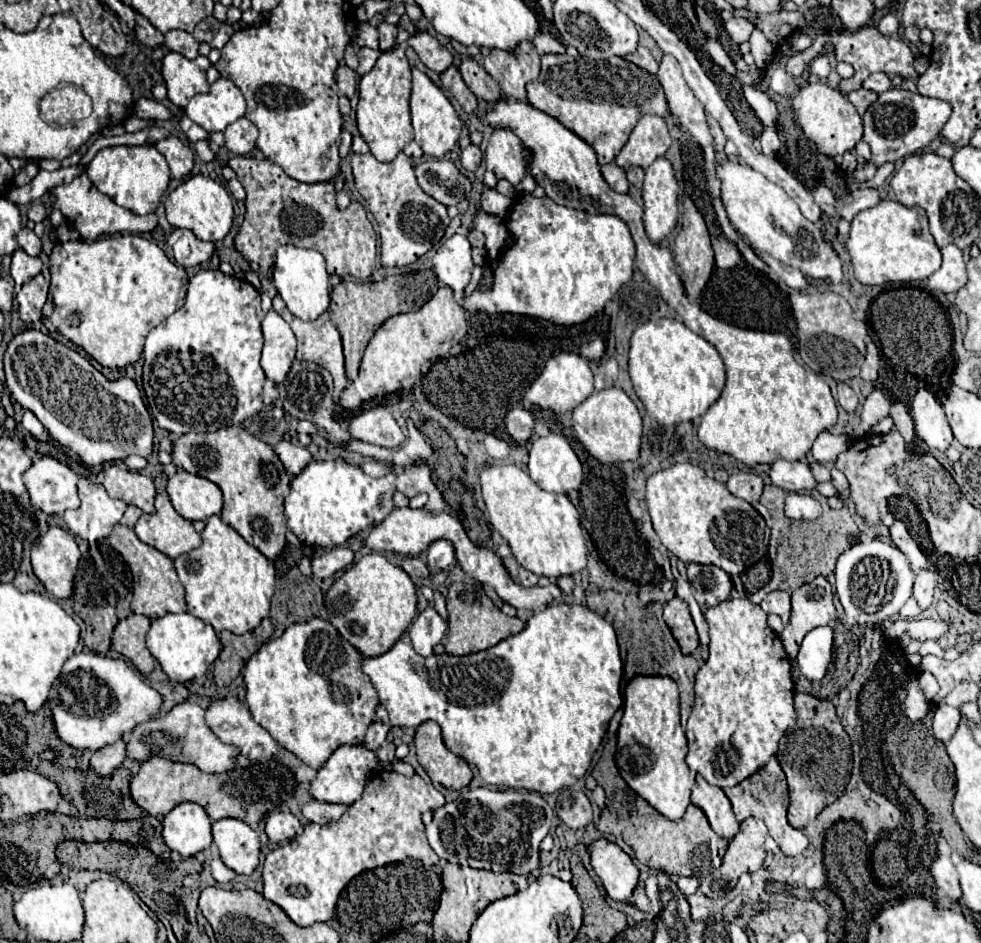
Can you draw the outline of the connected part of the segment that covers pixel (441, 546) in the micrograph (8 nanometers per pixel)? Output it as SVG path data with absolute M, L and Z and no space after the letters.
M448 539L432 541L432 545L428 545L426 553L428 553L426 559L428 559L428 569L430 571L442 571L456 561L454 545Z

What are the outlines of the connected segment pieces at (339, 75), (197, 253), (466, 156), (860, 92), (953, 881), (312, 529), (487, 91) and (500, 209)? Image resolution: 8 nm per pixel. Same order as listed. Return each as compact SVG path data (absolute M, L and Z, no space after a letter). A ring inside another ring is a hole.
M340 65L336 69L334 77L338 88L338 96L345 96L348 99L352 99L356 95L356 81L358 81L356 71L350 69L350 67L346 67L346 65Z
M174 229L168 237L168 245L172 247L176 261L182 267L196 267L206 263L214 253L214 243L200 241L188 229Z
M468 145L468 147L462 151L460 161L462 161L462 165L464 165L468 171L476 171L476 167L482 163L482 151L480 151L480 147Z
M864 87L848 93L848 101L856 107L856 111L858 111L860 115L866 113L866 109L876 101L876 97L878 97L878 95L876 95L874 91L868 91L868 89L864 89Z
M940 839L938 843L938 857L934 859L934 865L930 869L936 885L938 885L938 891L946 897L950 897L952 901L958 901L962 897L962 891L960 891L960 883L958 883L958 873L956 873L956 867L952 865L950 861L950 847L944 839Z
M342 459L312 461L290 483L290 493L284 499L286 525L306 545L328 549L344 545L348 537L380 523L394 509L394 483L394 473L388 473L382 479L372 479L358 465L350 465Z
M462 57L458 69L460 69L466 85L470 87L470 91L472 91L478 99L484 99L484 101L488 101L488 103L490 103L490 101L496 103L496 101L504 99L504 95L502 95L500 87L496 85L496 81L494 81L494 79L486 73L486 69L480 67L474 59Z
M484 189L480 209L484 209L486 213L496 215L496 217L506 217L510 211L510 205L512 205L510 197L500 195L496 189Z

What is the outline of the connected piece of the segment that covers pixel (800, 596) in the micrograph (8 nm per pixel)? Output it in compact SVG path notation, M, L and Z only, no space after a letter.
M816 577L814 581L798 587L792 593L792 615L790 623L778 637L788 653L788 659L794 661L798 647L808 631L820 625L828 625L836 619L836 609L832 603L832 587L826 577Z

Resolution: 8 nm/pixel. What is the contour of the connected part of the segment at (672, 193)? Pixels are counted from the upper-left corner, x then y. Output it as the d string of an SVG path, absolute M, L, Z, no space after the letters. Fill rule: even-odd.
M658 157L646 169L642 197L646 233L654 243L660 243L678 221L678 183L668 159Z

